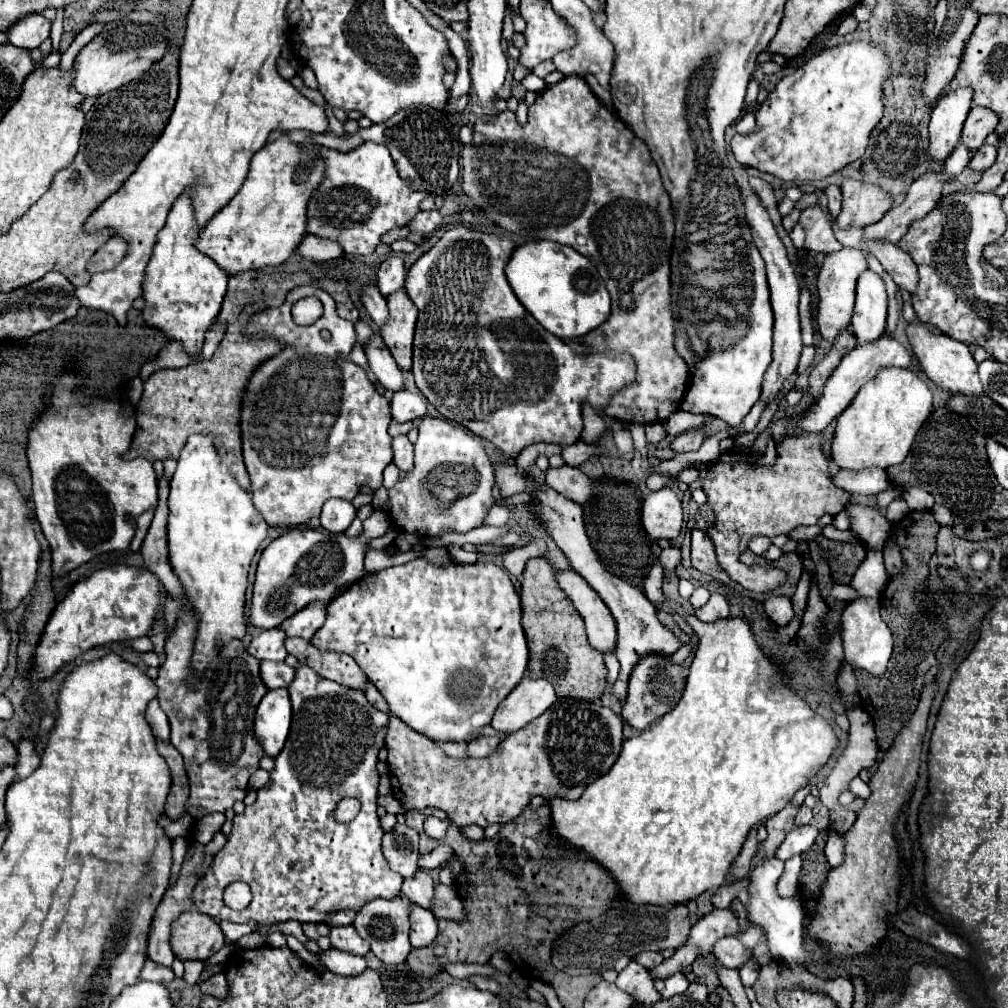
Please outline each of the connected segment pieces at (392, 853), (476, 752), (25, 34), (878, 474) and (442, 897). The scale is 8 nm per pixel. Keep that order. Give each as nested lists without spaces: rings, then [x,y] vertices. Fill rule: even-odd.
[[[396,824],[384,834],[382,852],[390,868],[404,878],[412,878],[418,872],[418,832],[406,824]]]
[[[480,736],[468,744],[468,754],[470,754],[470,758],[486,758],[486,756],[494,754],[498,746],[500,746],[498,736]]]
[[[26,14],[8,26],[6,36],[18,48],[38,48],[50,36],[52,22],[42,14]]]
[[[864,468],[864,470],[838,470],[834,484],[850,494],[876,496],[890,486],[888,474],[882,468]]]
[[[444,884],[436,886],[436,898],[432,900],[432,912],[436,918],[446,918],[446,920],[456,920],[456,922],[468,920],[468,914],[460,898],[450,886],[444,886]]]

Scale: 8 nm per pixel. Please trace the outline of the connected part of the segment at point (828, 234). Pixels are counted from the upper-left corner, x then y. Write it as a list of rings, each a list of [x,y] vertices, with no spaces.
[[[814,204],[806,208],[800,216],[800,224],[806,230],[806,248],[814,252],[834,252],[840,250],[842,244],[834,238],[834,230],[830,224],[828,214],[820,208],[820,204]]]

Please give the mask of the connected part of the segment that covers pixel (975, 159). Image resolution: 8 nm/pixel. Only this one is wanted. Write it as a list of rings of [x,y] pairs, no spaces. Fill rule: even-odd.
[[[984,144],[980,146],[974,156],[972,156],[972,162],[970,162],[970,168],[972,170],[978,170],[978,172],[984,172],[988,170],[996,160],[996,146],[990,146],[990,144]]]

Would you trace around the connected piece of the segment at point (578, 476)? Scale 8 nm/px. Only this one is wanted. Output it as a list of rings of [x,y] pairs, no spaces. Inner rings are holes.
[[[572,466],[548,468],[546,482],[550,488],[554,488],[556,492],[560,492],[562,496],[570,498],[576,504],[586,504],[594,494],[592,480],[582,470]]]

